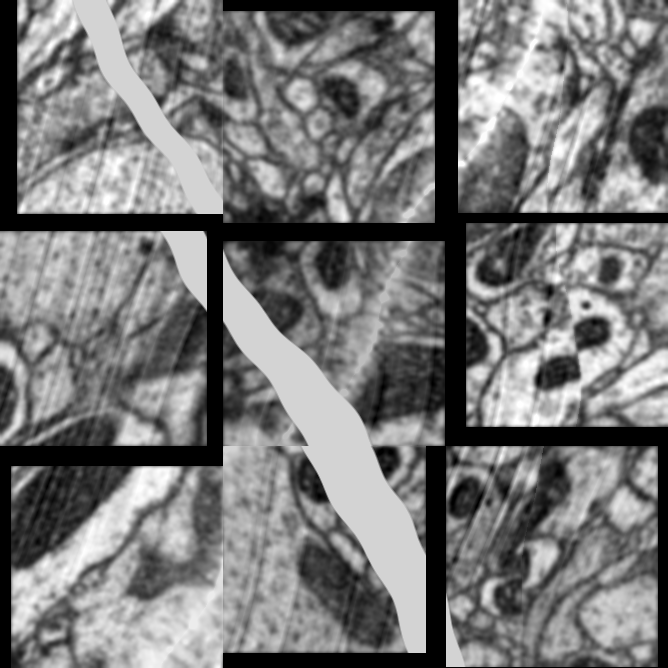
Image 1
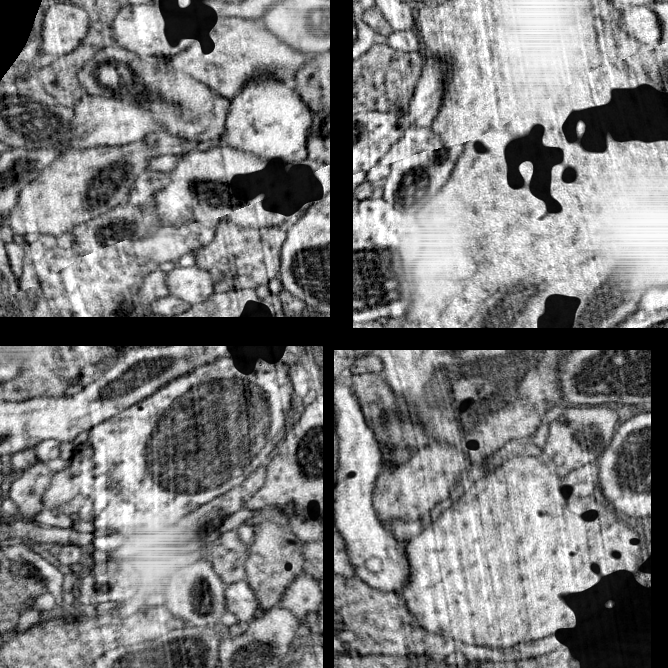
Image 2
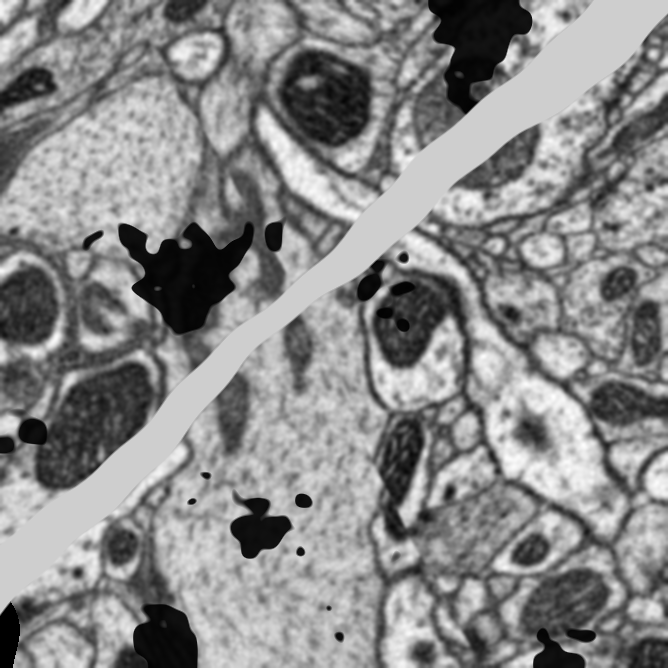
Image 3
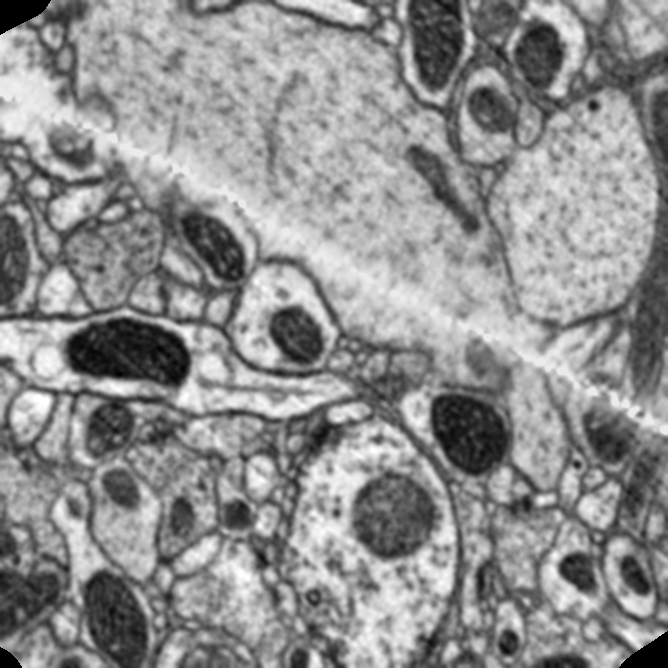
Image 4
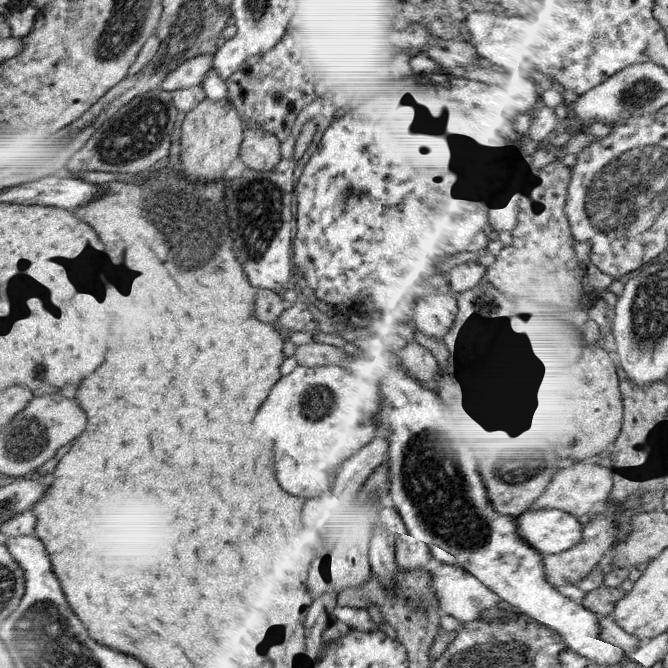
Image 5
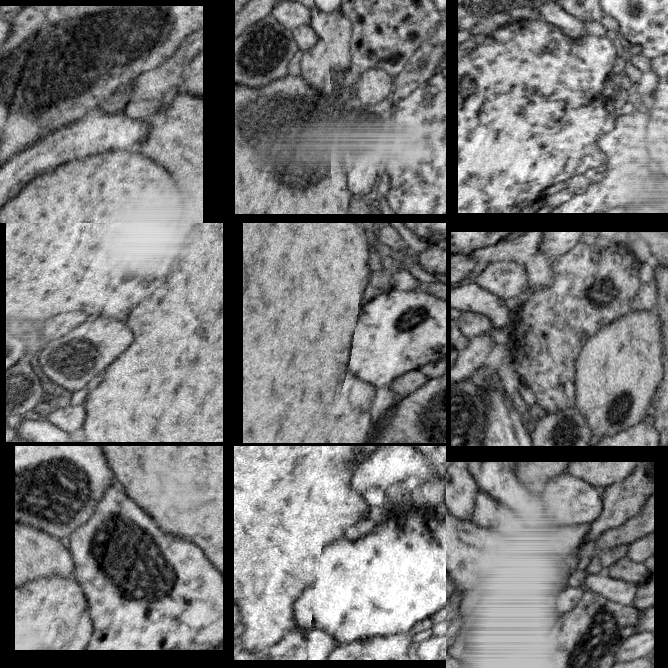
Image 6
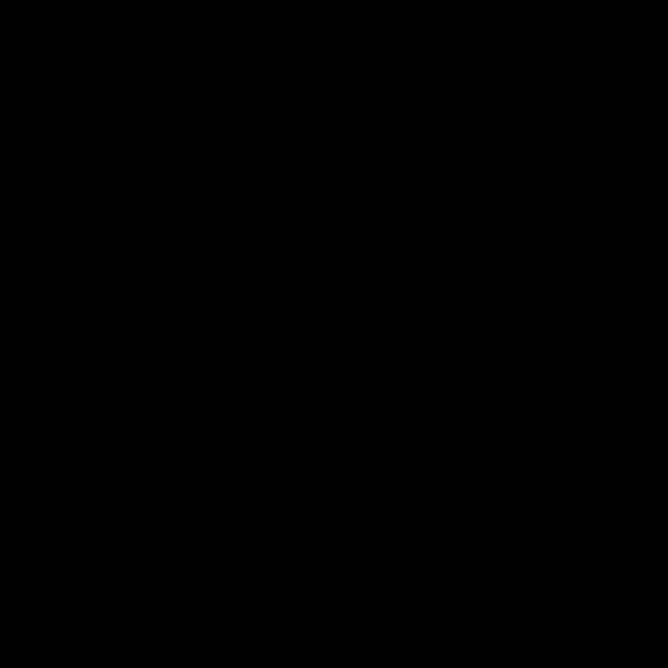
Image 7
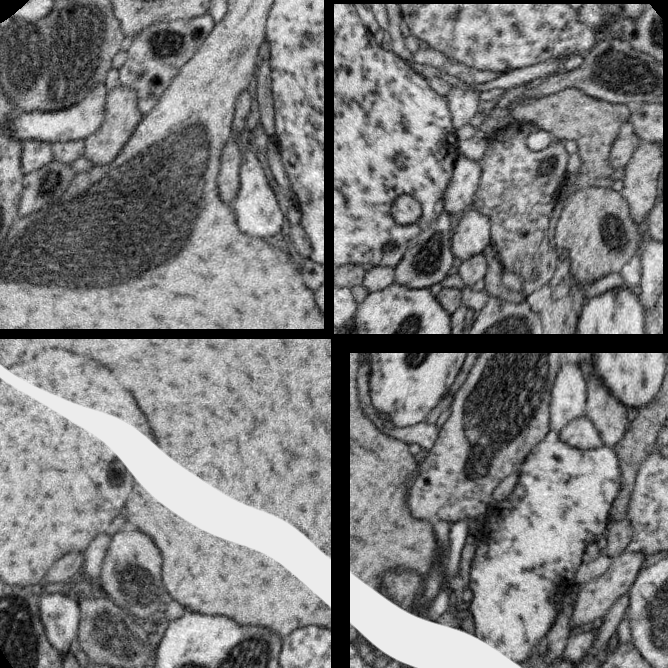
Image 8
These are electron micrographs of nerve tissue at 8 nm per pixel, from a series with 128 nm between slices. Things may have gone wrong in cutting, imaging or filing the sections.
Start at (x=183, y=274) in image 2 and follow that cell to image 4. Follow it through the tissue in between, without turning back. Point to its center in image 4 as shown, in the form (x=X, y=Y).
(x=260, y=474)

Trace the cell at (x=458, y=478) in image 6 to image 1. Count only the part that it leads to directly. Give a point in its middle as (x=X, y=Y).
(x=451, y=498)

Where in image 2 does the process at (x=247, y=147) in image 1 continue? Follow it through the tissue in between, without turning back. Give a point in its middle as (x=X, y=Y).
(x=304, y=594)

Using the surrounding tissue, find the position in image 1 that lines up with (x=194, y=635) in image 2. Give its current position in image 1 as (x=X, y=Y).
(x=307, y=42)

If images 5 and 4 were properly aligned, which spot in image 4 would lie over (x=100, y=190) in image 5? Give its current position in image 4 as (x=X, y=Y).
(x=572, y=353)

